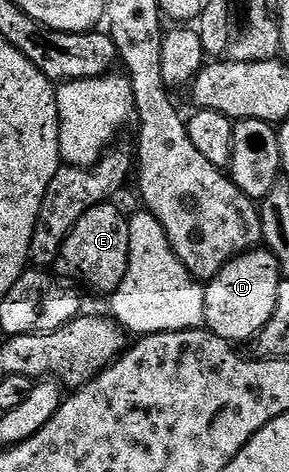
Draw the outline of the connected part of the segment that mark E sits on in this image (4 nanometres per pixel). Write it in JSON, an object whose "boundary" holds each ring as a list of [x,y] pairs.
{"boundary":[[[116,203],[90,207],[64,240],[63,264],[68,264],[94,292],[111,295],[126,275],[130,237],[129,218]]]}

